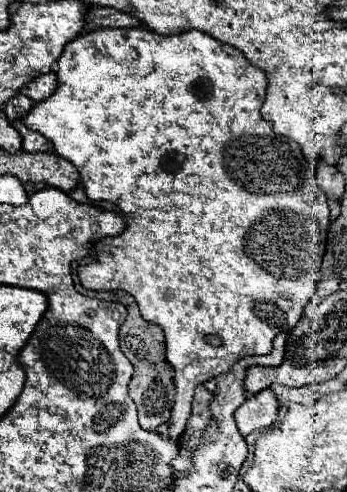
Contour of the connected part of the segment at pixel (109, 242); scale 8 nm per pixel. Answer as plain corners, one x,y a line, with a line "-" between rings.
98,28
92,32
82,32
70,40
58,58
58,88
56,92
32,106
26,114
24,124
30,130
38,130
52,144
54,152
62,158
68,158
80,172
82,186
90,200
108,200
114,202
126,218
126,230
118,236
106,236
96,240
92,246
96,250
96,262
78,268
78,276
84,288
90,290
124,290
132,294
138,302
140,314
144,320
162,326
166,338
166,358
174,366
176,376
176,398
170,416
170,438
178,440
186,420
190,418
190,402
198,384
228,372
242,356
250,354
268,354
272,350
272,340
280,332
288,332
298,324
304,314
306,304
310,302
324,256
326,232
330,226
330,208
326,204
326,194
314,180
314,164
304,156
302,148
278,136
270,122
264,122
260,116
260,104
266,96
266,74
256,66
248,64
244,54
212,36
190,30
184,34
162,36
148,28

